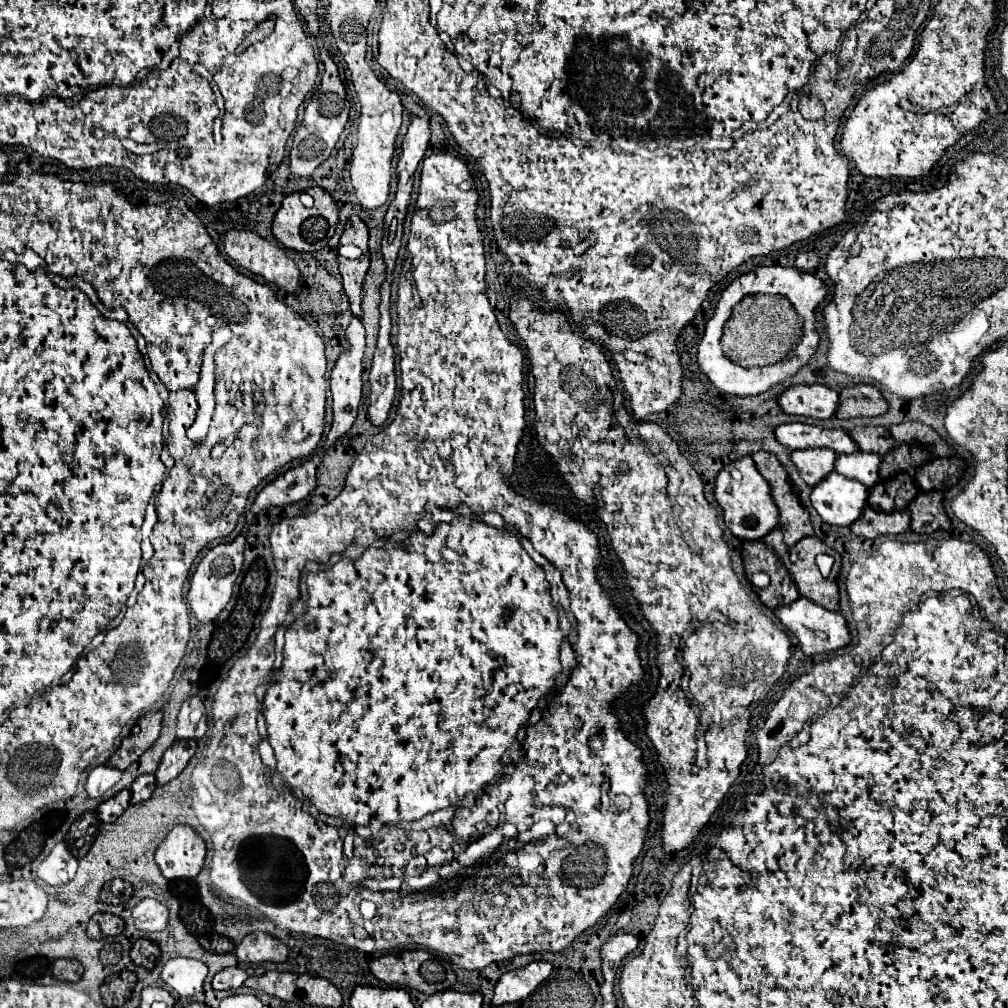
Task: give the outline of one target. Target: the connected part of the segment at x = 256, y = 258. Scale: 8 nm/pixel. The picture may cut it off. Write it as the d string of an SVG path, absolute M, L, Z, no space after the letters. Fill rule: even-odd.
M229 231L227 235L223 235L223 245L227 255L243 269L249 269L255 275L261 275L265 281L275 283L279 289L287 291L287 293L297 293L299 289L299 269L295 265L293 259L287 257L285 249L281 249L279 245L251 233L251 231Z

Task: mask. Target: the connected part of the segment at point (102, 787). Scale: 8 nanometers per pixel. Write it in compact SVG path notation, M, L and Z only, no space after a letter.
M99 765L95 769L89 771L87 775L87 781L85 781L85 791L87 791L87 797L99 797L103 795L107 789L111 789L117 781L121 779L121 773L113 767L105 767L105 765Z

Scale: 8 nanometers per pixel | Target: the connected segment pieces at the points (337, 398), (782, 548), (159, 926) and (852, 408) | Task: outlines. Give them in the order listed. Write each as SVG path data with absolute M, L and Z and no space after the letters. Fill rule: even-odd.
M353 317L347 331L345 331L345 341L349 343L349 349L343 351L339 355L339 359L335 361L335 367L331 371L331 397L333 397L333 423L331 423L331 431L325 437L325 447L331 447L343 433L347 433L357 417L357 409L361 403L361 361L363 361L363 347L365 347L365 327L363 323Z
M773 529L771 533L767 533L765 539L761 539L761 541L763 541L763 543L781 559L781 563L787 567L787 571L791 573L791 577L793 577L793 581L795 581L795 585L797 585L797 589L799 589L799 595L811 599L813 603L817 603L817 605L821 605L821 607L825 607L825 609L829 609L829 611L837 611L837 609L839 609L837 575L839 575L839 567L841 567L841 557L839 557L831 547L827 547L827 545L825 545L821 539L817 539L817 537L803 537L803 539L797 541L793 547L787 547L787 545L783 543L783 537L781 537L781 531L779 531L779 529ZM819 553L829 553L829 555L835 557L835 565L833 565L833 571L829 573L829 577L823 577L821 571L819 571L817 565L815 565L815 555L819 555Z
M141 899L131 909L131 915L141 931L163 931L167 927L167 907L157 899Z
M853 385L845 387L839 393L839 407L835 417L851 419L851 417L875 417L887 411L887 403L881 397L879 389L873 385Z

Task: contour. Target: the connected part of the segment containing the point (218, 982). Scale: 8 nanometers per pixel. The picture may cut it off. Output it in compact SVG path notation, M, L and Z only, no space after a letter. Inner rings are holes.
M241 967L223 969L213 977L213 989L239 989L247 977L249 977L249 971Z

